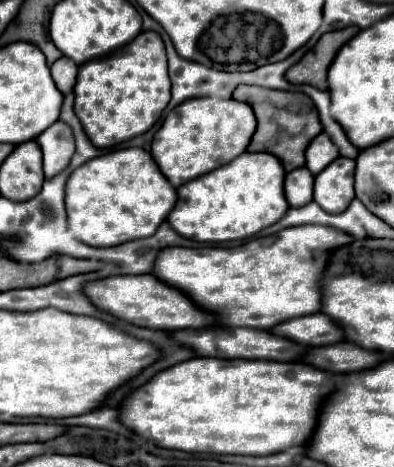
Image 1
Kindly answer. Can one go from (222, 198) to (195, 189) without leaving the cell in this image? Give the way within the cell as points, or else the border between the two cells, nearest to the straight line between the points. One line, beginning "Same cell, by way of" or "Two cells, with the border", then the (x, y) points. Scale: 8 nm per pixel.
Same cell, by way of (208, 197)

